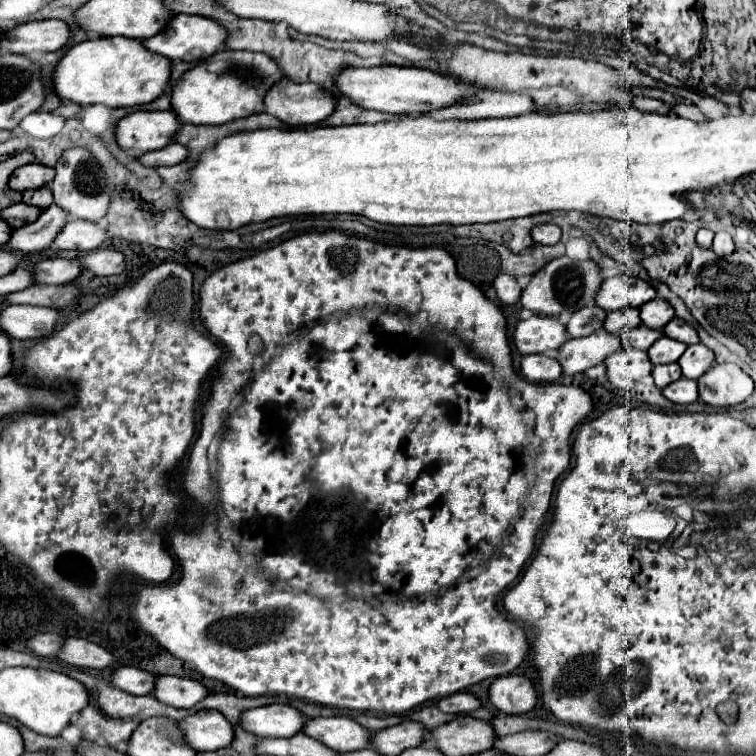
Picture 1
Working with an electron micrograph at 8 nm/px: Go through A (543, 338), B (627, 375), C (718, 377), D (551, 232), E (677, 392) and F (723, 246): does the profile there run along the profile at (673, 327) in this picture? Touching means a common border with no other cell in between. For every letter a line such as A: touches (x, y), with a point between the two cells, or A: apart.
A: apart
B: apart
C: apart
D: apart
E: apart
F: apart

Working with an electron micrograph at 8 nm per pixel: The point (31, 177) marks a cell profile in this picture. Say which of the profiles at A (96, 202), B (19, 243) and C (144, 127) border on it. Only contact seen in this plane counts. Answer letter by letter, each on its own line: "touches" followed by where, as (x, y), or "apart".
A: touches (53, 177)
B: apart
C: apart

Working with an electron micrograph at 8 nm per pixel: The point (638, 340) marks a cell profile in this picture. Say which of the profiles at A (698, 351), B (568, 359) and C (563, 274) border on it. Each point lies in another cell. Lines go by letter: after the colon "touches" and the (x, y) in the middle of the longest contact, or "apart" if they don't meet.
A: apart
B: touches (619, 340)
C: apart

